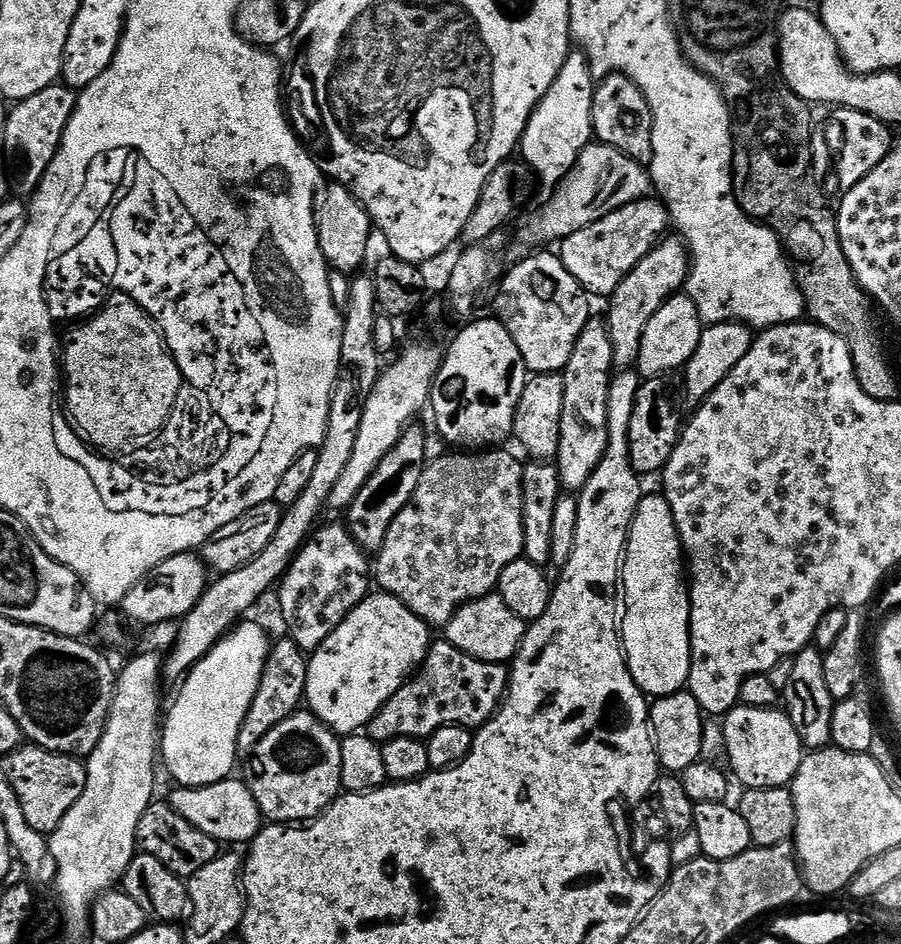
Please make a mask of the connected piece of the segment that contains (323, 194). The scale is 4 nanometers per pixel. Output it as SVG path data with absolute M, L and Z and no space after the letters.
M328 182L321 187L316 197L316 229L318 242L329 269L356 274L361 271L368 256L368 243L374 236L372 217L369 216L359 198L346 186Z

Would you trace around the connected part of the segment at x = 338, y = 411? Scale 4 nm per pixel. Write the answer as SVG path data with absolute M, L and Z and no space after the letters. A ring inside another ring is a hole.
M356 274L351 277L350 302L342 310L344 329L342 330L342 358L340 359L340 377L336 380L336 389L332 392L330 418L326 426L326 438L316 452L314 475L309 485L302 492L298 502L283 509L284 517L266 550L258 554L246 566L233 572L225 572L215 577L208 589L198 598L194 610L186 614L178 622L180 628L176 632L176 641L172 649L162 660L162 680L165 685L179 685L188 671L193 668L203 656L227 636L244 616L268 591L275 589L280 579L286 575L292 560L304 547L308 537L321 523L320 515L328 508L328 499L338 486L346 466L354 454L354 445L358 439L358 426L362 426L362 414L366 410L366 398L370 398L370 390L378 382L382 371L382 357L378 346L374 346L374 322L378 315L378 294L374 290L371 275ZM365 275L365 276L364 276ZM381 363L381 364L380 364Z

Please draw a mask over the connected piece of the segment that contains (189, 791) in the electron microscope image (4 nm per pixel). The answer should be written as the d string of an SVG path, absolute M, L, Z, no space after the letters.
M240 778L219 780L210 786L201 788L173 787L170 803L190 826L198 826L202 834L210 834L210 838L220 841L224 846L247 845L260 833L262 817L258 802L254 802L254 794L250 794L247 784Z

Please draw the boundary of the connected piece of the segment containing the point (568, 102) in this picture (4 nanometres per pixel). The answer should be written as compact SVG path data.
M569 51L566 62L554 78L554 86L550 86L542 102L532 112L528 125L518 145L519 155L529 169L536 171L536 176L544 184L555 186L563 182L566 174L578 162L582 150L593 143L592 130L592 93L594 91L594 77L592 65L583 51Z

